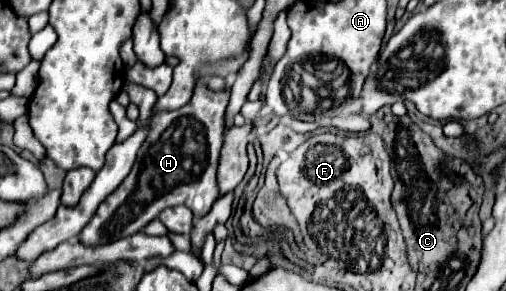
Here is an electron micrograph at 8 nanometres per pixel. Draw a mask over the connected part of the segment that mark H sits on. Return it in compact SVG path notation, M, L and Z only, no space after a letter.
M125 80L123 92L129 100L139 106L139 122L151 120L151 136L143 142L137 162L131 174L123 180L123 186L99 206L95 218L81 230L79 242L85 246L103 246L119 238L127 238L141 232L151 220L159 218L165 208L187 204L195 218L207 214L219 196L215 170L219 164L219 150L223 146L223 116L227 108L229 88L223 92L213 92L207 86L197 86L191 102L179 110L155 114L151 118L151 104L155 104L155 90Z

